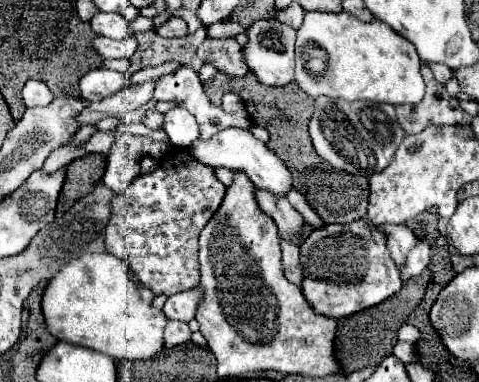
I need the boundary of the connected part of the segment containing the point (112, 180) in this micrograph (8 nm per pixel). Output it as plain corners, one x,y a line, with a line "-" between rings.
115,135
115,143
111,153
107,155
107,171
103,175
103,185
113,193
127,193
131,181
141,173
139,161
145,155
161,157
171,147
169,141
153,141
149,137
131,137
131,135

